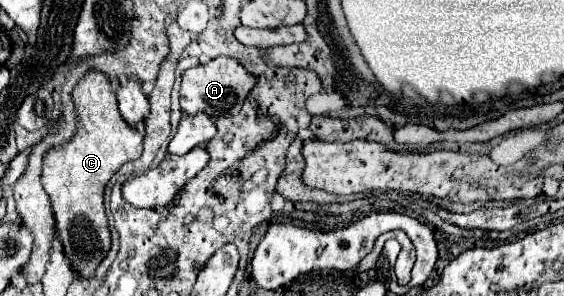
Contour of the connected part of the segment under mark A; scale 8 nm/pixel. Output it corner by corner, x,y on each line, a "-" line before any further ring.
216,57
206,65
186,69
180,83
180,109
188,115
206,113
212,121
218,117
232,117
240,111
248,91
254,87
254,77
232,57

